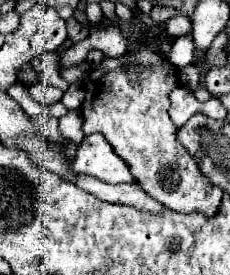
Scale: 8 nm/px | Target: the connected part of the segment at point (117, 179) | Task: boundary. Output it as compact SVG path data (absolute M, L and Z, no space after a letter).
M101 134L85 136L77 148L77 156L71 160L75 174L89 174L109 184L137 184L129 166L113 152L109 142Z

